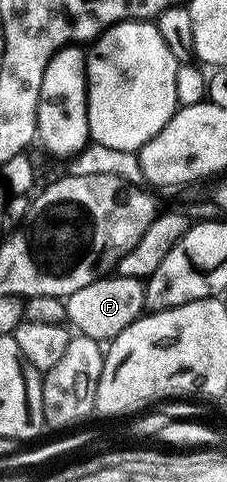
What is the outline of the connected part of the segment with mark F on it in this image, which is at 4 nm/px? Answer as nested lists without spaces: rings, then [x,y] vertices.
[[[109,274],[90,282],[90,286],[82,286],[82,290],[74,290],[74,294],[67,296],[66,320],[79,335],[110,342],[118,334],[122,334],[126,326],[145,315],[147,303],[148,290],[144,280]]]

